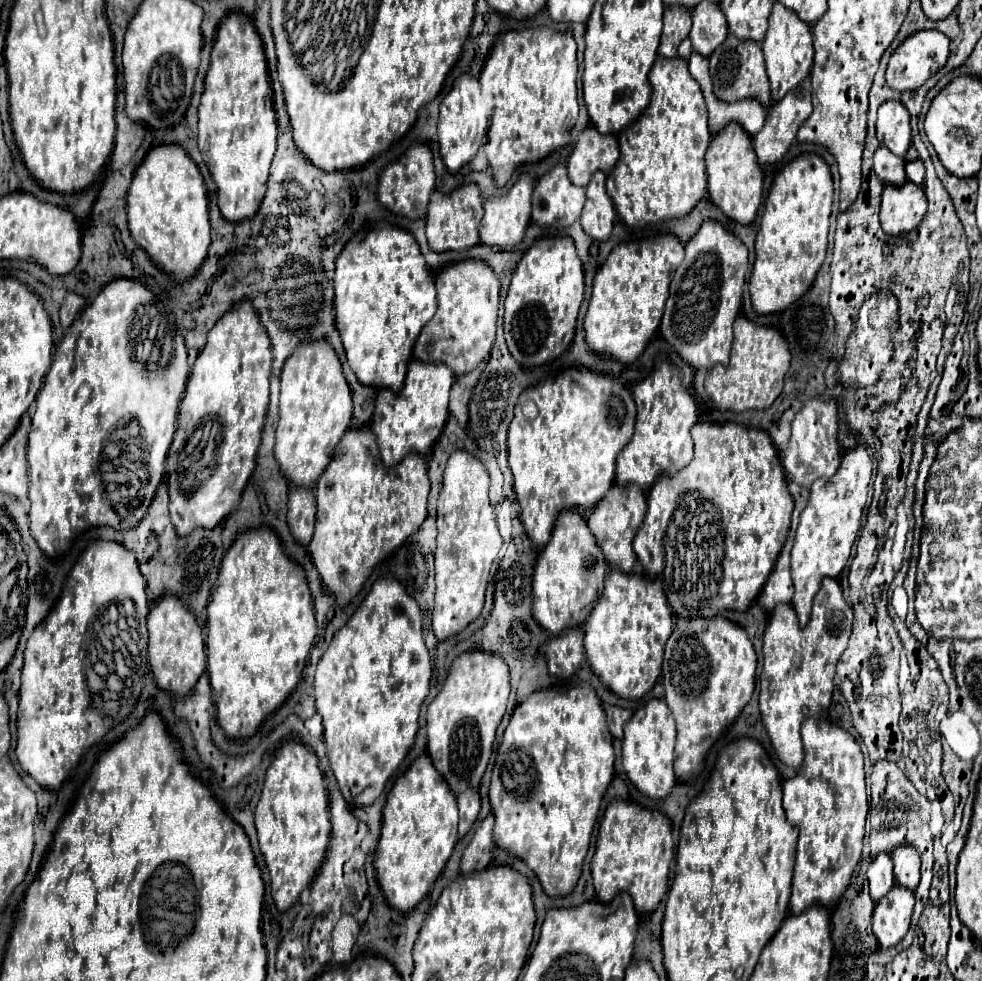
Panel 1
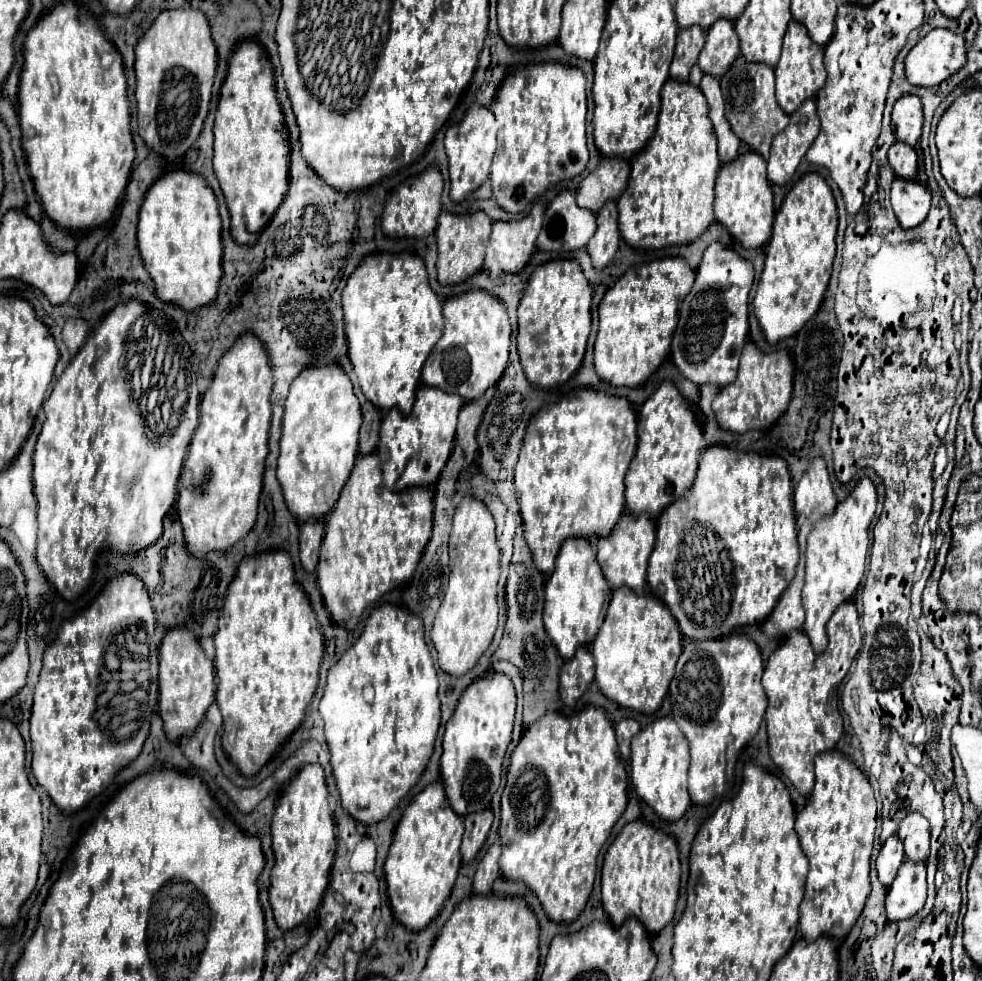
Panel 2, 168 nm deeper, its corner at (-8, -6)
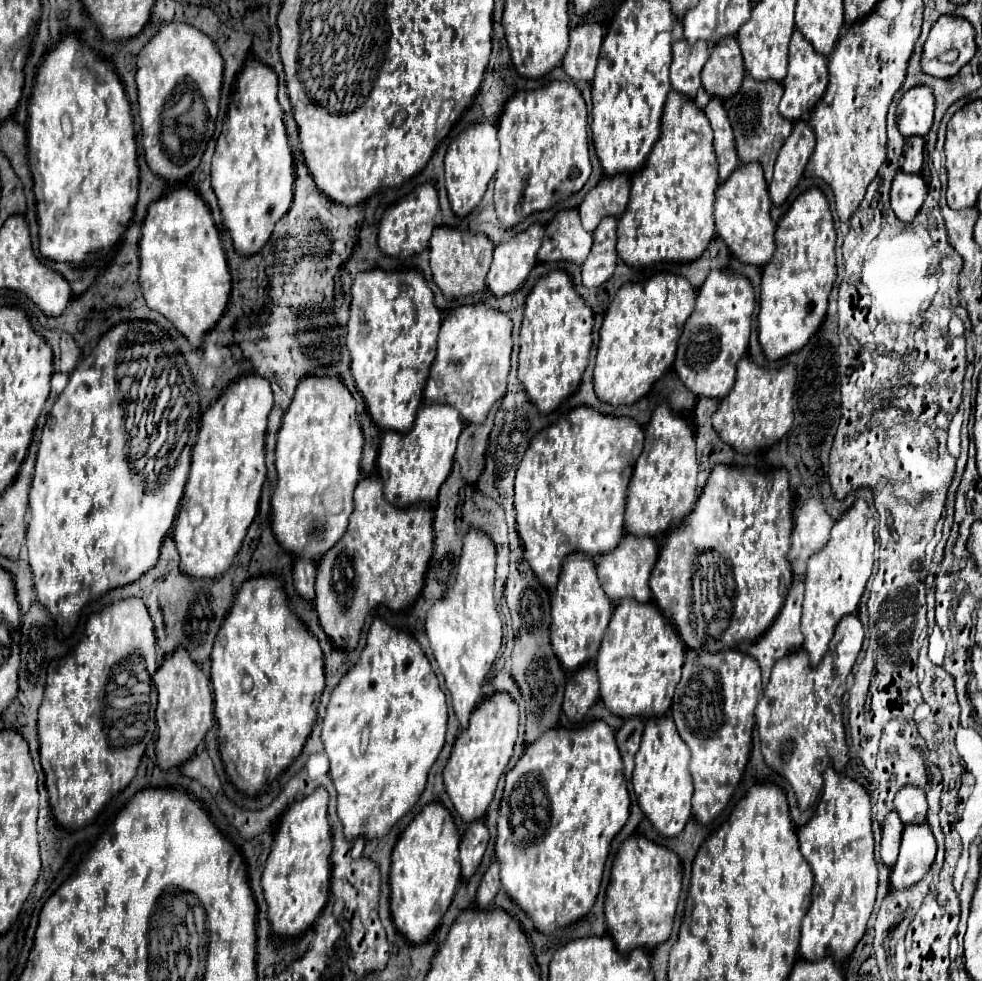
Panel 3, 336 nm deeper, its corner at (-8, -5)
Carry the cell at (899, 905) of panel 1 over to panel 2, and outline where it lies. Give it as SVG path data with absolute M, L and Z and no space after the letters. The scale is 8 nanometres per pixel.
M904 860L898 870L896 882L888 888L886 918L888 922L900 922L916 916L926 900L926 864Z

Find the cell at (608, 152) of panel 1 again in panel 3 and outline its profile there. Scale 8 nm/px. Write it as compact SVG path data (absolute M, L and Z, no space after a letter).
M606 175L602 181L588 191L584 203L578 207L582 227L594 231L604 217L620 217L628 205L630 195L630 177L626 175Z

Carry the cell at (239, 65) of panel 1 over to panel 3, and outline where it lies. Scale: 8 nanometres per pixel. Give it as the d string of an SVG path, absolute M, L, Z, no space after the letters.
M248 59L246 67L236 79L236 91L228 109L228 123L218 137L216 151L212 157L212 189L218 197L224 227L230 231L234 249L240 255L258 253L270 239L274 225L288 213L294 197L294 159L288 145L288 135L282 121L282 109L276 99L278 81L276 73L256 59Z

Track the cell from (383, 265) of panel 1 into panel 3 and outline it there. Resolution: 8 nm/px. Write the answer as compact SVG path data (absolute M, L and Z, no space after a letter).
M372 269L358 273L352 285L352 305L348 319L346 345L352 357L352 375L358 391L366 403L368 415L380 429L396 429L396 433L408 433L416 419L416 409L422 405L422 391L428 381L428 373L436 355L436 339L444 313L434 305L432 291L428 289L420 271L382 271Z

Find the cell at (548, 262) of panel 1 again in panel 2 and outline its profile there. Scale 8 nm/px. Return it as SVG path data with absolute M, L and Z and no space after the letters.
M574 258L536 266L518 306L518 356L532 384L540 388L560 386L580 368L592 324L590 306L592 286Z

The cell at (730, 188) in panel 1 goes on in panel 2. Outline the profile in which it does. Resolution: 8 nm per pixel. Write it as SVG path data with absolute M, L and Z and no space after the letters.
M746 150L738 154L732 162L722 164L716 176L714 216L746 248L760 248L770 240L774 222L774 202L772 188L766 178L766 160L760 154L756 154L754 150Z

